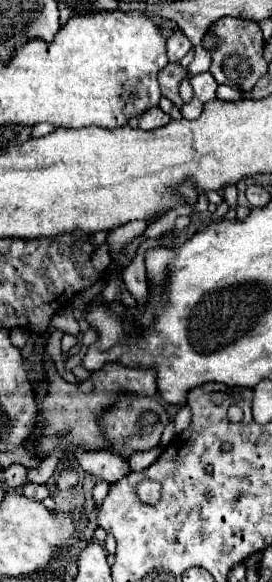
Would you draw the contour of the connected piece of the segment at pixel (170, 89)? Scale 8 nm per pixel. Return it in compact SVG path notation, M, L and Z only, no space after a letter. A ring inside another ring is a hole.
M169 63L165 69L159 71L159 87L163 97L171 99L177 107L183 105L181 97L179 97L179 83L183 81L183 77L187 75L187 69L183 69L179 63Z

